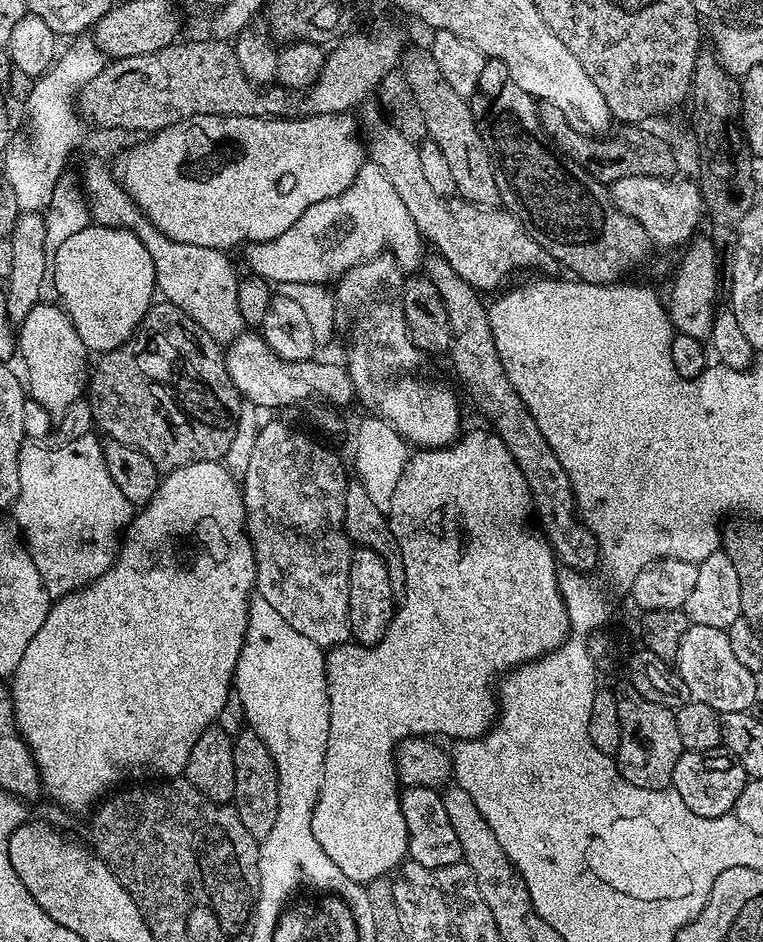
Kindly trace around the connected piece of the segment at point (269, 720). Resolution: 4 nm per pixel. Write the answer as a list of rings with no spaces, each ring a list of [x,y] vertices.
[[[259,595],[248,605],[248,625],[236,663],[234,696],[244,707],[247,727],[262,738],[276,768],[324,770],[332,711],[328,705],[322,649],[310,642],[306,634],[298,634],[298,630]]]

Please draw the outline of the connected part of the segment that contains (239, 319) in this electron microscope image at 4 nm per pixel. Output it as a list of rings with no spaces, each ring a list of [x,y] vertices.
[[[143,219],[137,228],[143,245],[156,267],[158,292],[167,303],[176,304],[188,313],[198,326],[202,326],[217,342],[229,342],[245,331],[244,316],[240,313],[240,292],[236,289],[236,272],[228,268],[228,260],[219,248],[194,246],[171,240],[150,221]]]

